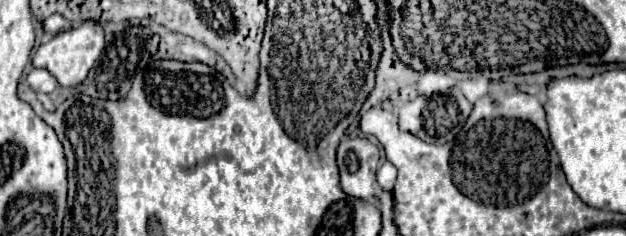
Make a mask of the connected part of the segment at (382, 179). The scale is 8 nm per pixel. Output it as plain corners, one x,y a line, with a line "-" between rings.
381,166
379,172
377,172
377,182
383,190
391,192
393,184
395,184
395,176
397,176
397,172
393,170
393,166

